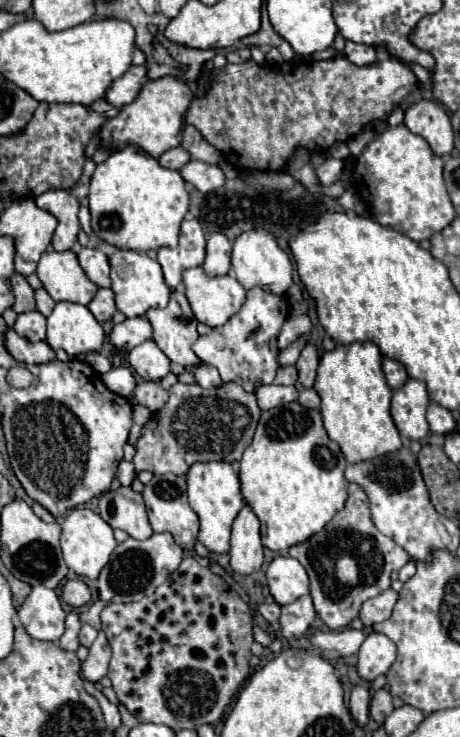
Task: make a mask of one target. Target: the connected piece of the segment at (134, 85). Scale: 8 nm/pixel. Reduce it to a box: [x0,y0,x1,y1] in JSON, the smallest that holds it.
[105,66,145,108]

